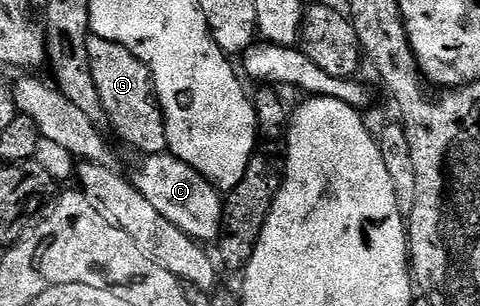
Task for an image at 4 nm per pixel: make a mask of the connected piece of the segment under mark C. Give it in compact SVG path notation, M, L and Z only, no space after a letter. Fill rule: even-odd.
M169 153L165 155L148 155L137 160L134 172L128 178L136 190L144 193L152 206L160 212L160 217L168 217L176 229L180 229L189 239L203 245L217 240L222 234L223 196L213 183L209 183L192 165L180 161Z

